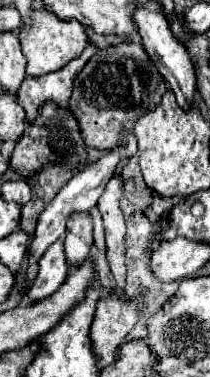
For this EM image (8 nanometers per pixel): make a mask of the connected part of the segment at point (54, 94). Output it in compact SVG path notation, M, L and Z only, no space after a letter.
M88 45L80 57L70 61L60 71L54 71L54 73L48 73L48 75L40 75L40 77L26 77L24 79L24 83L18 89L16 97L18 97L18 103L22 105L22 109L26 111L28 123L32 123L38 117L40 107L44 103L48 103L48 101L56 103L58 107L68 109L68 101L70 101L70 95L72 95L74 79L76 79L76 75L82 71L86 61L94 53L96 53L96 47Z

